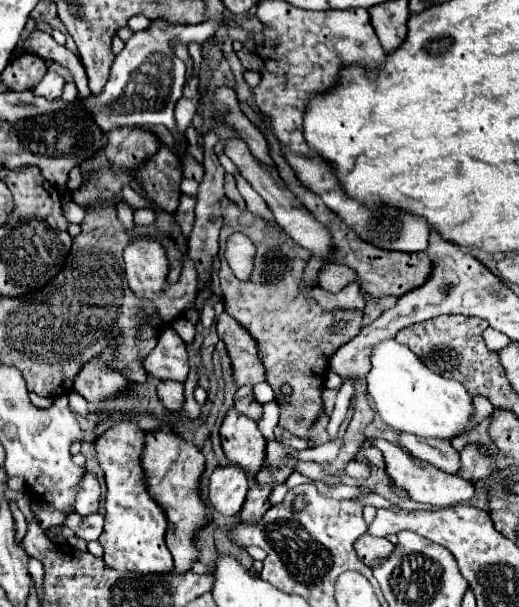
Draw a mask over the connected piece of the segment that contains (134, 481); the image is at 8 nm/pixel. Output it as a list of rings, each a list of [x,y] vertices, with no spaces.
[[[116,424],[106,431],[104,438],[96,440],[96,458],[100,468],[104,470],[106,480],[106,498],[104,498],[104,532],[100,534],[100,544],[104,546],[104,562],[114,570],[130,570],[138,574],[170,574],[174,572],[172,554],[166,546],[166,528],[168,520],[162,512],[162,506],[148,494],[146,476],[142,468],[142,448],[144,448],[144,432],[132,424]]]

